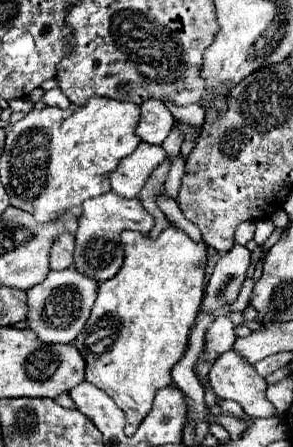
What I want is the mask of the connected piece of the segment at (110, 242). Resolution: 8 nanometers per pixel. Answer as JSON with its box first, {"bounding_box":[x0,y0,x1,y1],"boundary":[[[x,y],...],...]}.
{"bounding_box":[73,191,155,281],"boundary":[[[113,191],[87,199],[83,203],[83,215],[79,217],[79,229],[75,233],[77,247],[75,247],[75,263],[73,267],[95,281],[107,281],[111,279],[121,263],[123,263],[123,247],[121,247],[121,231],[139,231],[141,235],[147,235],[155,225],[155,219],[151,213],[145,211],[141,201],[137,197],[127,199],[121,195],[115,195]]]}

